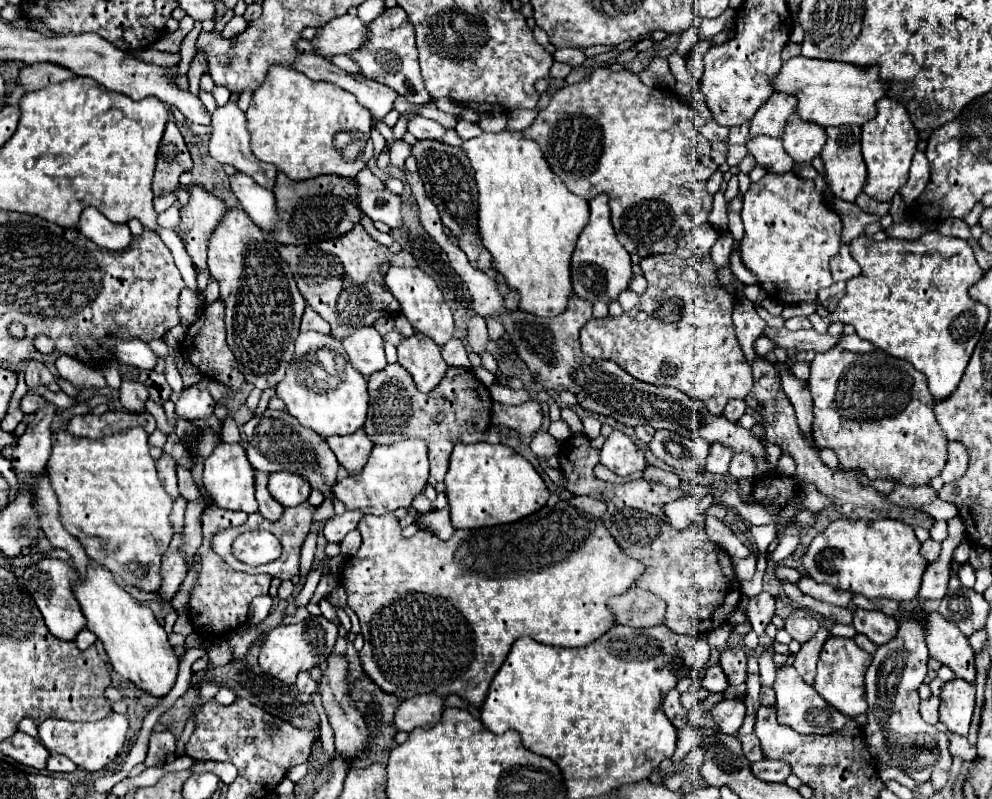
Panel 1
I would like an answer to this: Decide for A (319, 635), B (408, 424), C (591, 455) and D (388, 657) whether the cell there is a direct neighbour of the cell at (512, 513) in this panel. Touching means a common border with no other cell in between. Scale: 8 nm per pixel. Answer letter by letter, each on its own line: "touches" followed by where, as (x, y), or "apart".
A: apart
B: touches (450, 455)
C: apart
D: touches (500, 523)

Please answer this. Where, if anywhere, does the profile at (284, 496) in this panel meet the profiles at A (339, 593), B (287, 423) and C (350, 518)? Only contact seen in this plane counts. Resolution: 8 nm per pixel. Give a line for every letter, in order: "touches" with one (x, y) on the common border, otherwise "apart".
A: apart
B: touches (295, 473)
C: apart

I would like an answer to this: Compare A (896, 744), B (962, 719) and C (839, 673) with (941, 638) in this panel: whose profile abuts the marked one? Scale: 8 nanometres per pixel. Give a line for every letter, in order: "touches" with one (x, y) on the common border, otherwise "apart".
A: touches (924, 639)
B: touches (964, 679)
C: apart

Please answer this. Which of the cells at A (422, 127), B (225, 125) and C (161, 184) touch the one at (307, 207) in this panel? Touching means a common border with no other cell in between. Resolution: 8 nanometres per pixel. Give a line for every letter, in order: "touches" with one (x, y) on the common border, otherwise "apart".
A: apart
B: touches (275, 180)
C: apart

